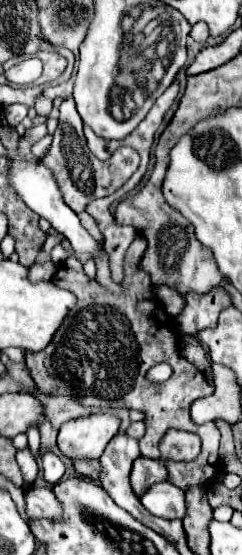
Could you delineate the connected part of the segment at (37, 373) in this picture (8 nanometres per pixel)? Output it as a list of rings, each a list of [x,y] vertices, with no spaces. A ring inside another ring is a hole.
[[[141,234],[135,236],[135,240],[131,242],[129,250],[125,252],[125,260],[123,260],[123,272],[125,278],[121,282],[123,292],[113,294],[107,288],[103,288],[97,280],[87,278],[87,274],[83,272],[81,262],[75,256],[69,256],[65,260],[65,264],[59,268],[59,272],[53,276],[53,284],[77,294],[77,306],[67,314],[65,322],[61,324],[61,328],[57,330],[57,334],[53,336],[51,344],[41,350],[41,352],[27,352],[25,354],[25,362],[31,370],[31,376],[35,378],[37,386],[47,392],[47,394],[65,394],[77,402],[81,402],[83,406],[95,406],[95,408],[135,408],[145,412],[145,426],[147,426],[147,434],[141,438],[141,456],[145,458],[159,458],[159,440],[165,436],[167,430],[175,428],[175,430],[185,430],[185,432],[195,432],[201,436],[201,452],[195,460],[191,462],[167,462],[167,472],[169,472],[169,480],[187,490],[189,486],[195,484],[211,484],[211,480],[215,478],[217,470],[219,470],[219,430],[215,426],[215,422],[207,422],[203,426],[195,424],[191,420],[189,408],[197,398],[203,398],[207,394],[213,394],[213,386],[207,384],[205,376],[181,356],[181,342],[179,342],[179,326],[177,320],[171,314],[165,314],[165,308],[155,302],[153,296],[153,284],[149,274],[137,270],[137,262],[141,258],[141,254],[145,252],[147,242]],[[159,362],[167,362],[171,364],[173,372],[169,380],[155,384],[147,380],[147,370]]]

